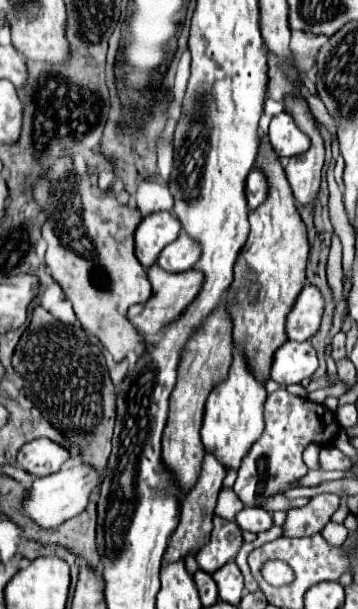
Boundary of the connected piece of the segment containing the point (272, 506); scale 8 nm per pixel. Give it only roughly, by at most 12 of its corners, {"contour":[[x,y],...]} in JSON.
{"contour":[[283,494],[261,504],[267,512],[305,506],[307,498],[287,500]]}

